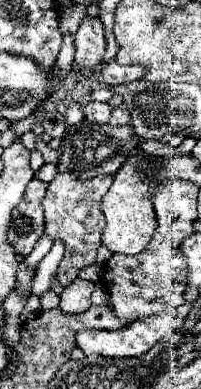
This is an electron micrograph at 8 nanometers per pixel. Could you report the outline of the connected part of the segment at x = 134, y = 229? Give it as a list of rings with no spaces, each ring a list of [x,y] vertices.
[[[136,153],[118,169],[114,175],[114,183],[108,189],[108,193],[102,199],[102,213],[106,217],[106,227],[102,233],[102,243],[112,253],[124,253],[124,255],[136,255],[140,253],[152,233],[158,225],[154,225],[154,207],[152,207],[152,195],[156,189],[156,183],[160,181],[158,175],[162,173],[164,163],[156,161],[154,157],[148,157],[146,153]]]

